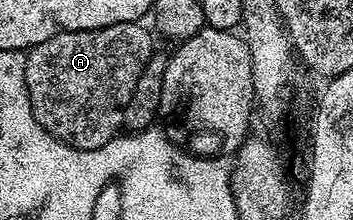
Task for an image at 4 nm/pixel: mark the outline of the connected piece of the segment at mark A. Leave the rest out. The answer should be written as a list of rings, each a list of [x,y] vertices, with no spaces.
[[[122,22],[94,30],[62,30],[54,34],[54,38],[46,38],[46,42],[27,49],[24,67],[26,90],[30,94],[34,118],[38,118],[51,136],[71,148],[94,150],[110,142],[121,131],[124,108],[130,102],[130,94],[134,94],[134,86],[138,86],[138,74],[142,74],[154,51],[153,33],[148,33],[142,25],[140,22]]]

